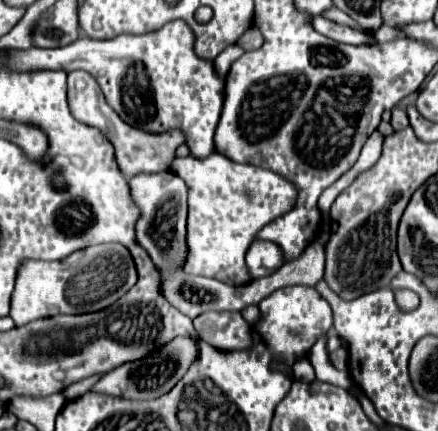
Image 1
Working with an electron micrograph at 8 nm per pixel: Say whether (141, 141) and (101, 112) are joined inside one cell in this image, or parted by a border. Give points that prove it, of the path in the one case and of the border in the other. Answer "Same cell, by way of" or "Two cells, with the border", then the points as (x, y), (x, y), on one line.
Same cell, by way of (120, 134)

